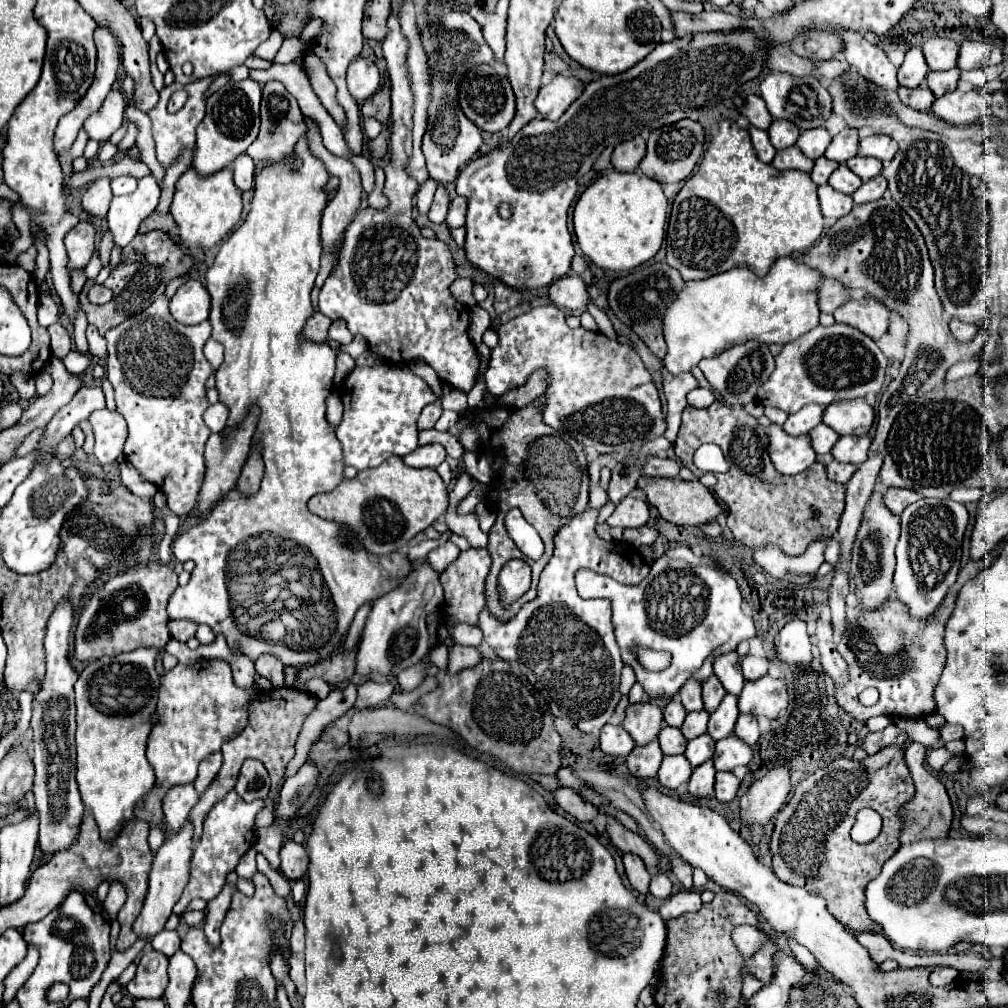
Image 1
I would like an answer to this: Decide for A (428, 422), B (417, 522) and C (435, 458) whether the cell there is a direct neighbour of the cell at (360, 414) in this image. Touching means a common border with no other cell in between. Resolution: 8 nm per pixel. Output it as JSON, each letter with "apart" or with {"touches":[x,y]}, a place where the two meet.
{"A":{"touches":[420,413]},"B":{"touches":[382,463]},"C":{"touches":[410,452]}}

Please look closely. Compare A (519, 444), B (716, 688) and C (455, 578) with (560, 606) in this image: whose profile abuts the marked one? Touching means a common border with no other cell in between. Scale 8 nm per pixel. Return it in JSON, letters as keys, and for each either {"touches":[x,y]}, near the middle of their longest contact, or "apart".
{"A":{"touches":[539,574]},"B":"apart","C":{"touches":[478,615]}}

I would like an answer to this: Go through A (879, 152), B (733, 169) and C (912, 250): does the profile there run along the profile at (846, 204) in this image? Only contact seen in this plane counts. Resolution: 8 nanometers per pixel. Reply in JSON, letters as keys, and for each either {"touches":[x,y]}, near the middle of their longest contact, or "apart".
{"A":"apart","B":{"touches":[820,208]},"C":{"touches":[849,212]}}

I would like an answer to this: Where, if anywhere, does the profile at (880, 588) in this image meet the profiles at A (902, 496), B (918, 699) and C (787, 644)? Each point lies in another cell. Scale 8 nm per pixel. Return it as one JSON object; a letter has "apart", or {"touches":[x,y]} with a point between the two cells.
{"A":{"touches":[887,506]},"B":{"touches":[877,606]},"C":"apart"}

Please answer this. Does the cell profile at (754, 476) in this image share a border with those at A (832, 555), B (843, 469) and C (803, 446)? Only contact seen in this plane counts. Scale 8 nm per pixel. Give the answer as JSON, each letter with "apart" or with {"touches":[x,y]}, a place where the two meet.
{"A":{"touches":[825,535]},"B":{"touches":[830,478]},"C":{"touches":[774,465]}}

